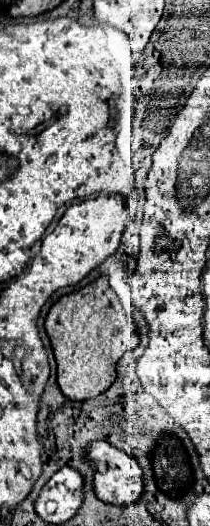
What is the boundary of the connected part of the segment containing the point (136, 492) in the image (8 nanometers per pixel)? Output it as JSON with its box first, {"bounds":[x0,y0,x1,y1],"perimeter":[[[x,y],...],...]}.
{"bounds":[87,441,145,507],"perimeter":[[[95,441],[89,447],[87,457],[89,457],[89,463],[95,471],[95,493],[103,503],[133,507],[141,501],[145,487],[143,487],[143,469],[139,467],[137,459],[131,459],[127,453],[123,453],[121,449],[113,447],[105,441]]]}

